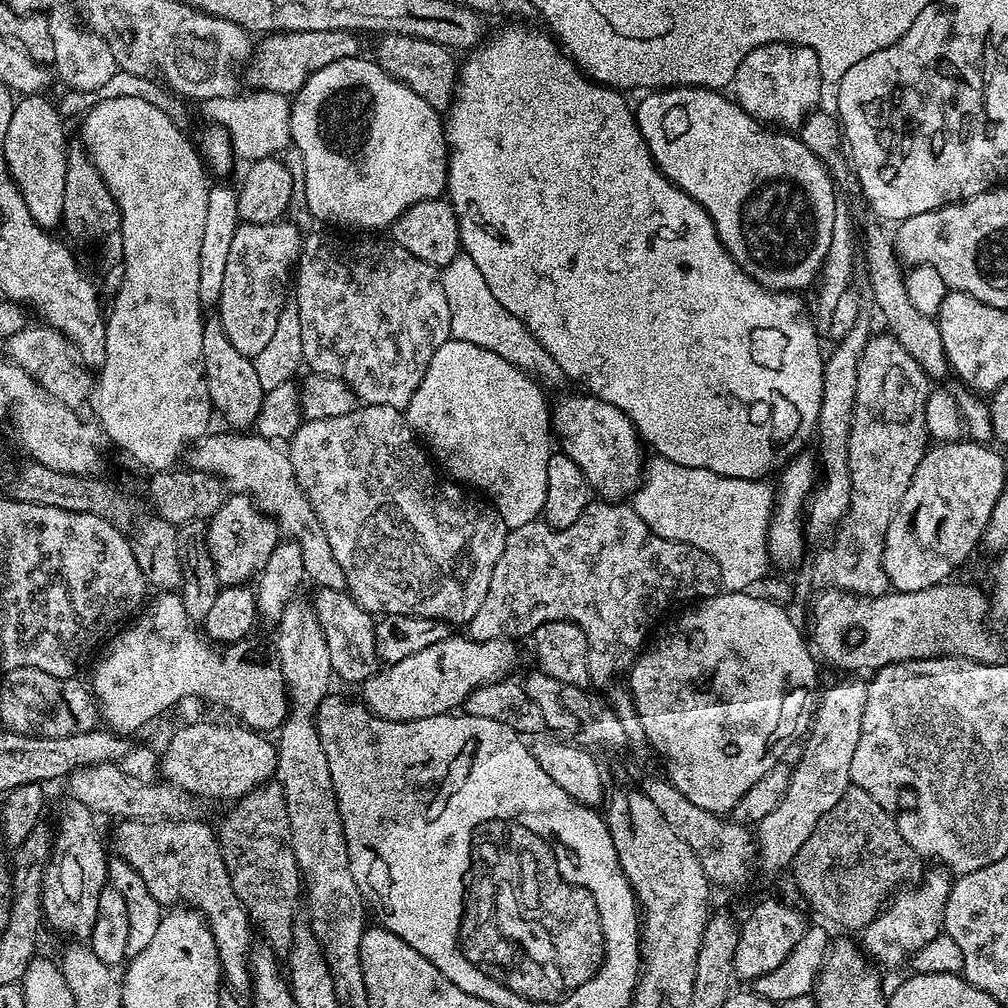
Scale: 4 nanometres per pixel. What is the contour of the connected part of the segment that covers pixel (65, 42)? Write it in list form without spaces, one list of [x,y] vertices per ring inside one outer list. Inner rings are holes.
[[[57,2],[47,13],[50,38],[54,38],[55,75],[76,94],[94,94],[118,71],[110,46],[98,34],[89,32],[78,19],[78,13],[71,3]]]

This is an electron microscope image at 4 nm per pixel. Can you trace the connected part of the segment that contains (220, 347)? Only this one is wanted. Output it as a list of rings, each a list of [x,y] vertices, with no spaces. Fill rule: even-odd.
[[[209,315],[204,321],[202,330],[202,362],[204,377],[210,394],[213,409],[229,424],[232,430],[248,430],[255,425],[260,407],[264,401],[264,388],[258,382],[258,374],[254,371],[252,360],[238,354],[220,325],[219,315]]]

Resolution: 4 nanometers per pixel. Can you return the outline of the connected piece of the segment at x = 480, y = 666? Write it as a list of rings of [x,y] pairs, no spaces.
[[[450,634],[442,642],[434,642],[434,646],[426,646],[426,650],[421,650],[419,654],[410,654],[400,662],[379,669],[361,685],[359,699],[369,712],[383,720],[417,720],[455,713],[475,688],[513,675],[512,671],[516,668],[516,644],[517,641],[512,638],[474,640],[467,634]]]

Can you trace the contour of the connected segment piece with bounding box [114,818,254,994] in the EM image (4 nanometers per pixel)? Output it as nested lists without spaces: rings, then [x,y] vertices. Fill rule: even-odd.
[[[197,818],[183,820],[120,820],[116,828],[115,855],[121,856],[138,874],[142,874],[142,882],[146,882],[150,894],[162,906],[184,905],[196,909],[208,921],[208,929],[214,938],[214,946],[218,950],[222,980],[228,984],[233,993],[244,994],[252,987],[252,975],[248,969],[248,953],[254,947],[254,925],[248,918],[248,911],[242,906],[238,894],[234,894],[234,886],[230,886],[230,874],[226,870],[226,862],[220,853],[220,841],[217,833],[208,824]]]

